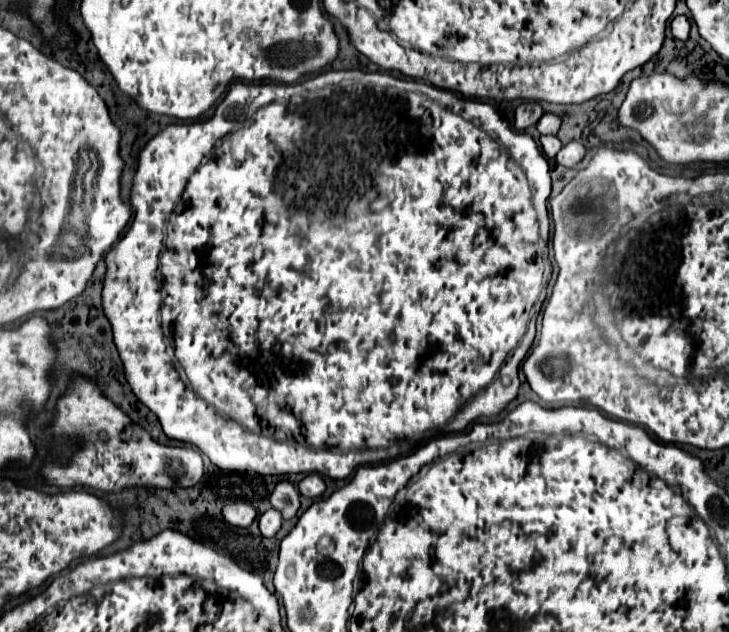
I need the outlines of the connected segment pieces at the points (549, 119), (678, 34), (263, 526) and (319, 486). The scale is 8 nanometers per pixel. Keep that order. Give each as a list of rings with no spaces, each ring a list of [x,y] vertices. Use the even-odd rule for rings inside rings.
[[[544,113],[542,119],[536,123],[536,129],[542,133],[542,135],[556,135],[558,129],[560,129],[560,119],[552,113]]]
[[[676,15],[670,23],[670,29],[672,29],[672,35],[680,41],[686,41],[688,39],[688,33],[690,33],[690,21],[686,15]]]
[[[268,509],[266,513],[262,513],[258,523],[260,523],[260,531],[264,537],[274,537],[282,525],[282,515],[276,509]]]
[[[306,475],[306,477],[298,483],[298,489],[300,489],[300,493],[302,493],[304,497],[314,499],[314,497],[320,497],[320,495],[324,493],[326,485],[324,485],[324,481],[322,481],[320,475]]]

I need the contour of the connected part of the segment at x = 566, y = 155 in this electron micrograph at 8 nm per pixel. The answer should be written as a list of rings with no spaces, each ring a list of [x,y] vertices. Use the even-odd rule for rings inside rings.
[[[570,141],[568,145],[564,145],[560,149],[560,153],[556,155],[556,161],[558,161],[558,165],[572,169],[572,167],[576,167],[584,159],[584,155],[586,155],[584,145],[578,143],[578,141]]]

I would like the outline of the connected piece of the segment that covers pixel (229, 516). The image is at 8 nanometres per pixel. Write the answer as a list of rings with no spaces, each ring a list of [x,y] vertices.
[[[230,503],[222,509],[222,515],[224,519],[230,523],[230,525],[236,525],[236,527],[248,527],[254,517],[256,517],[256,511],[252,505],[248,503]]]

